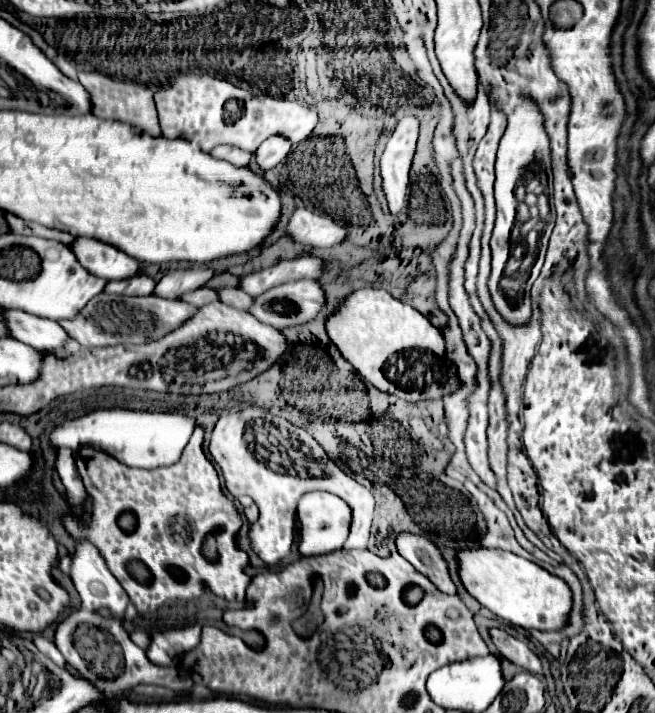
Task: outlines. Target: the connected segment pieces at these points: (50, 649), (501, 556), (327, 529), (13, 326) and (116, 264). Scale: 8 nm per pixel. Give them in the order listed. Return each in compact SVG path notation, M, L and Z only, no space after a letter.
M36 634L36 636L34 636L34 644L36 644L36 648L38 648L42 654L46 654L46 656L56 664L56 666L60 666L60 668L66 666L64 658L62 658L62 654L58 652L58 648L54 646L54 642L50 642L50 640L46 640L44 636Z
M462 550L458 554L460 580L466 590L498 618L526 630L562 630L572 610L570 586L538 564L502 550Z
M308 492L298 502L298 524L300 524L300 552L302 556L328 554L344 546L350 532L352 512L350 506L330 492Z
M6 310L4 316L10 336L32 348L52 352L70 340L68 332L54 320L36 318L34 314L22 310Z
M76 238L72 250L88 272L106 280L126 280L142 272L142 264L136 258L94 238Z

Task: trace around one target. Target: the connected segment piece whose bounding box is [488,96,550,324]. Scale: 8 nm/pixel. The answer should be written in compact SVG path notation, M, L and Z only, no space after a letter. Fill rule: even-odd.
M520 96L520 102L516 102L512 116L508 118L506 130L500 138L500 146L498 146L498 156L496 156L496 186L494 186L494 196L496 196L496 226L494 226L494 234L492 234L492 276L490 276L490 292L492 292L492 300L498 308L498 312L512 324L524 324L530 318L530 302L528 298L524 298L524 308L512 308L510 300L506 298L506 292L500 288L500 278L504 274L504 266L510 258L510 232L514 226L514 218L516 218L516 196L514 196L514 188L520 182L524 170L528 166L532 166L534 162L542 162L546 166L546 172L550 176L550 142L548 142L548 134L544 130L544 114L540 112L540 104L532 98L532 96Z

